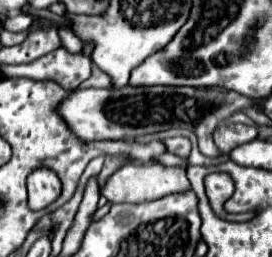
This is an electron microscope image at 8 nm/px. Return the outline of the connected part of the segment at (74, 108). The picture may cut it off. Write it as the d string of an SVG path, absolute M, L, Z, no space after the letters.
M123 86L123 88L77 88L75 92L71 92L65 102L61 102L61 106L57 106L57 114L61 114L61 118L65 118L65 124L69 126L69 130L73 130L73 134L77 134L77 138L83 138L83 142L93 142L93 140L133 140L137 136L143 134L151 134L151 132L161 132L161 130L169 130L169 128L187 128L193 130L197 134L198 147L201 154L209 156L209 158L217 158L217 146L211 138L213 130L225 120L229 118L233 112L243 110L245 106L249 106L251 100L223 90L223 88L189 88L189 86Z

